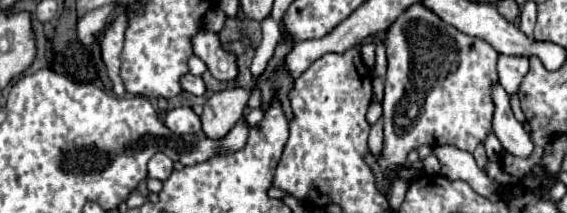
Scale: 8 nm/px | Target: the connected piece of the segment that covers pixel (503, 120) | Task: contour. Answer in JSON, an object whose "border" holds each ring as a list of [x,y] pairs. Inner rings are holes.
{"border":[[[497,84],[493,88],[493,102],[495,102],[495,114],[493,114],[493,132],[499,138],[501,146],[505,152],[519,156],[519,158],[529,158],[535,150],[535,144],[531,136],[523,130],[523,126],[515,120],[511,106],[509,106],[509,96],[505,90]]]}

